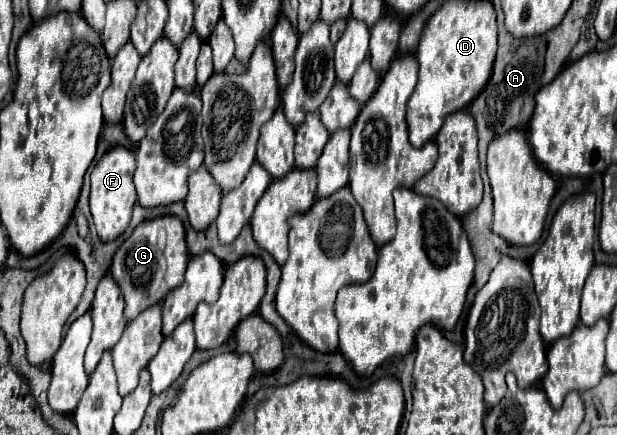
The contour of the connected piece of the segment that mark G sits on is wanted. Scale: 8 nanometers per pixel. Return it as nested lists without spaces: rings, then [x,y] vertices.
[[[157,217],[137,225],[131,237],[117,249],[109,271],[125,297],[125,319],[131,321],[147,307],[159,305],[163,297],[183,281],[187,261],[189,253],[185,245],[185,229],[177,217]]]

